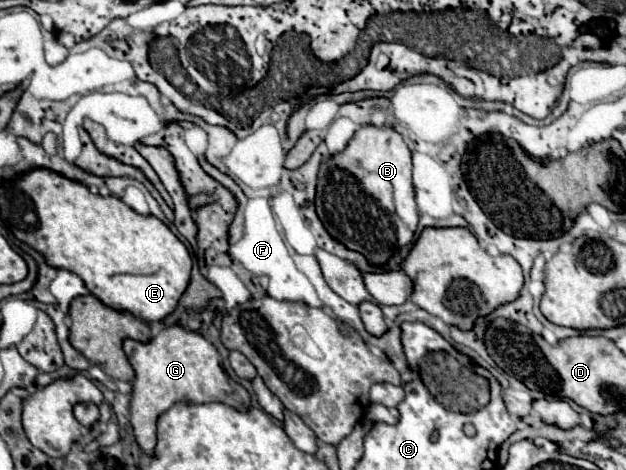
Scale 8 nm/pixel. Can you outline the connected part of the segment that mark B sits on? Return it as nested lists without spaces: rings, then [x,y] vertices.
[[[361,125],[341,153],[321,163],[315,205],[325,229],[337,241],[347,245],[349,249],[363,253],[373,265],[387,263],[387,259],[397,247],[403,247],[413,241],[419,221],[419,211],[411,187],[411,151],[405,145],[403,137],[391,127]]]

